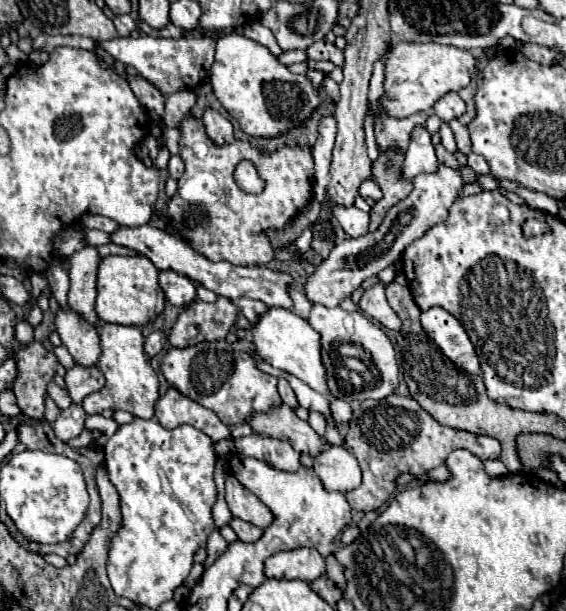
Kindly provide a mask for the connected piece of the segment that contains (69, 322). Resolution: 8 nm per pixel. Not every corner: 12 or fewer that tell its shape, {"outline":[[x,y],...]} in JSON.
{"outline":[[61,308],[55,328],[77,364],[97,364],[99,334],[79,312]]}

